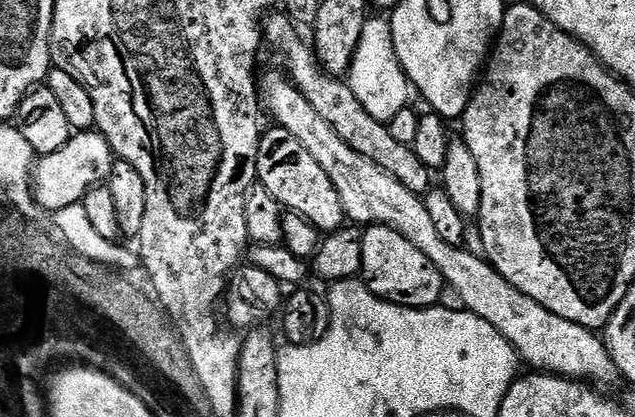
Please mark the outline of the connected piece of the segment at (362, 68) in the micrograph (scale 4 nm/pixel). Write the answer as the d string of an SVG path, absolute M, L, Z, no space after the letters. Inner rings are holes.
M368 18L365 29L361 29L361 41L357 41L357 53L345 81L353 89L353 97L357 97L361 105L365 105L365 113L369 113L369 117L377 117L377 121L382 123L390 124L391 119L397 117L397 113L401 113L401 109L405 109L412 102L411 80L407 78L401 65L391 24L386 18Z

